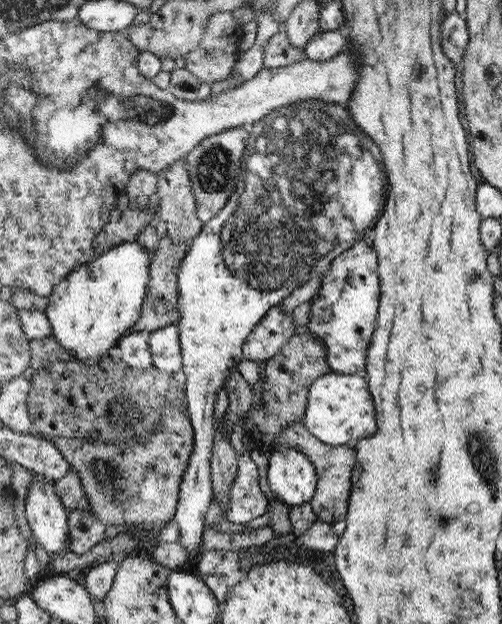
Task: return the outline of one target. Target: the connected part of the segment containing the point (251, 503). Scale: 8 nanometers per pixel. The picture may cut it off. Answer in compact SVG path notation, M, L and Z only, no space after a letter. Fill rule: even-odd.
M243 435L243 455L238 458L238 473L229 495L229 513L227 519L235 524L247 524L263 516L270 504L259 489L257 466L251 459L254 444Z

